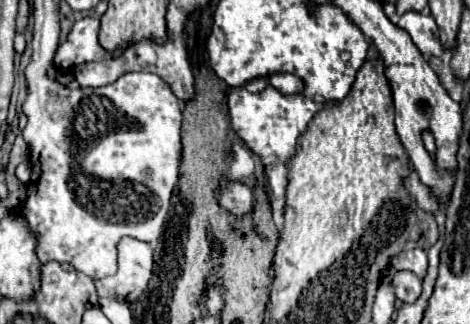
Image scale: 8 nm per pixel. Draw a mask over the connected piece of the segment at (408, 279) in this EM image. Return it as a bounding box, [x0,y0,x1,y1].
[394,272,420,302]

